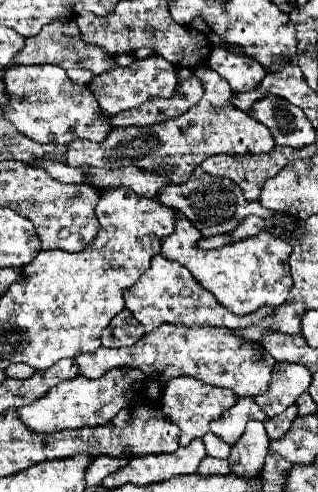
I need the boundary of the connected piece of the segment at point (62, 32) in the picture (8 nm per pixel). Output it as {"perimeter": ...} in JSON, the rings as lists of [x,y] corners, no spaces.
{"perimeter":[[[69,19],[67,23],[55,21],[55,23],[47,24],[37,35],[26,38],[25,49],[23,49],[23,55],[19,55],[19,59],[23,59],[23,65],[49,63],[49,65],[59,65],[63,69],[83,67],[83,69],[89,69],[93,75],[101,75],[101,73],[117,67],[115,59],[111,59],[109,55],[103,55],[103,51],[99,51],[97,47],[91,47],[91,45],[83,43],[83,39],[79,39],[79,31],[75,29],[73,19]]]}

